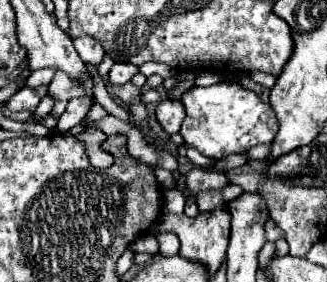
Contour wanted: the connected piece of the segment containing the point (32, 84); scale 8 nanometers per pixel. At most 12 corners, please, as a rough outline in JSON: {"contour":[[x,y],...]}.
{"contour":[[53,68],[32,71],[26,86],[48,85],[55,73]]}

